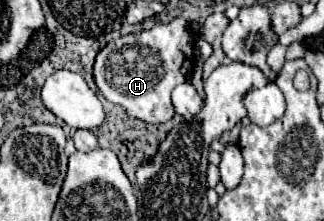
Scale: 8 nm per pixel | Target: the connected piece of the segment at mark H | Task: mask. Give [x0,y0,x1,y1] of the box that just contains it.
[92,17,194,123]

